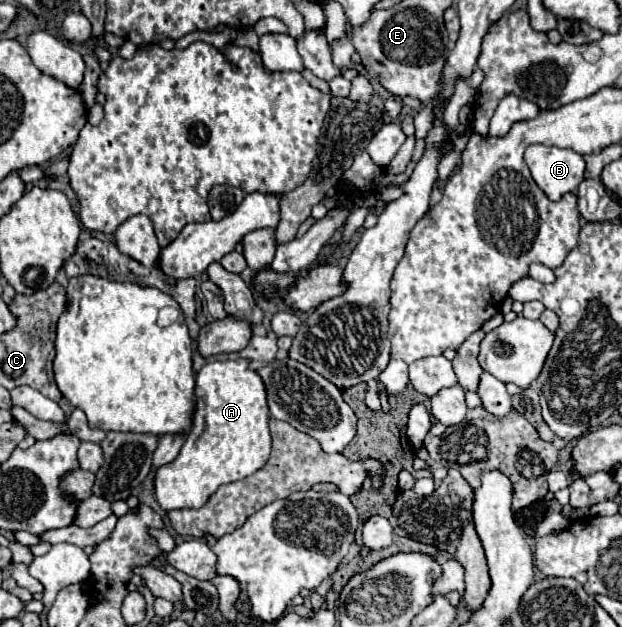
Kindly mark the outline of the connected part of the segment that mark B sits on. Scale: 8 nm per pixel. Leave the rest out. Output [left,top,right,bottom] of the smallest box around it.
[524,145,584,201]

